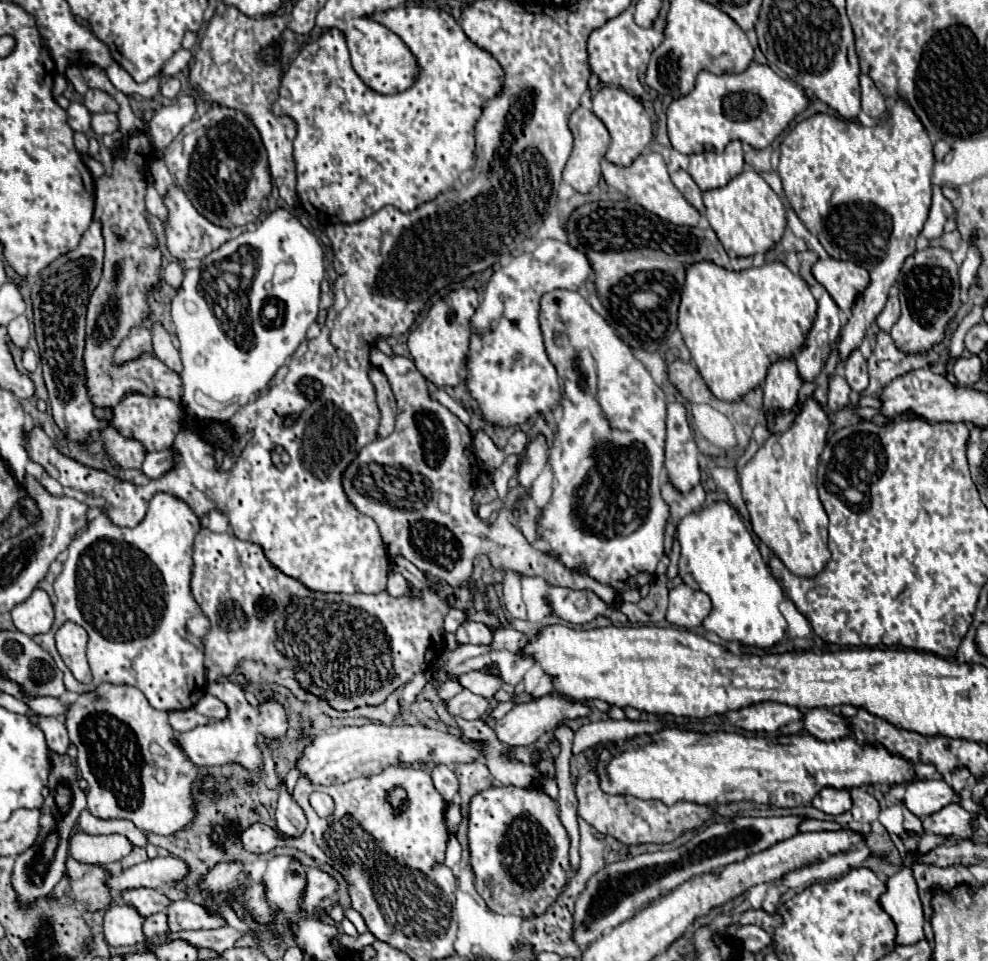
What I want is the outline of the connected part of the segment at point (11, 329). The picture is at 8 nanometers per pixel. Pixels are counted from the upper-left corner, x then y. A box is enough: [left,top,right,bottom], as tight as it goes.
[8,314,30,348]

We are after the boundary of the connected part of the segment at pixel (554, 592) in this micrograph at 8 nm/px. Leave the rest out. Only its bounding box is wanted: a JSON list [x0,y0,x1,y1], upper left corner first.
[548,586,608,624]

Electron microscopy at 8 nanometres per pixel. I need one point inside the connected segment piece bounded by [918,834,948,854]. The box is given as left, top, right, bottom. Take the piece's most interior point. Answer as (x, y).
(928, 841)

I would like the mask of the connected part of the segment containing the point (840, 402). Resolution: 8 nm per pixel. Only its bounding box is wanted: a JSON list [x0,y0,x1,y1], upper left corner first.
[828,374,850,412]

